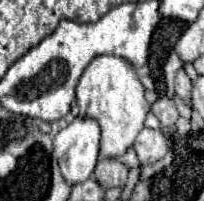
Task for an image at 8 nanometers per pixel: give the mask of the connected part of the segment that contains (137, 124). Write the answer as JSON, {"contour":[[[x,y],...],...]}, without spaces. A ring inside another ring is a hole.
{"contour":[[[96,56],[80,76],[76,88],[76,102],[80,108],[78,116],[90,116],[100,124],[100,158],[122,156],[144,128],[144,118],[150,112],[150,104],[144,98],[144,86],[138,80],[132,66],[116,56]]]}

